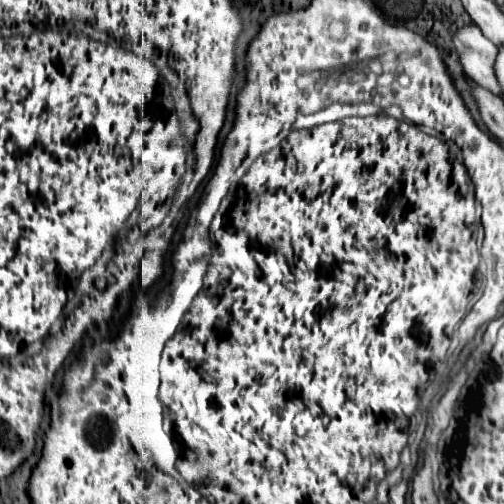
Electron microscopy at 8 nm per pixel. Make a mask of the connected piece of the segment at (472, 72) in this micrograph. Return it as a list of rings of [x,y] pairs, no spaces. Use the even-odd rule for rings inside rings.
[[[473,23],[459,27],[451,41],[465,75],[469,75],[475,83],[489,89],[491,93],[499,95],[499,85],[493,75],[497,47],[487,37],[483,37],[479,27]]]

